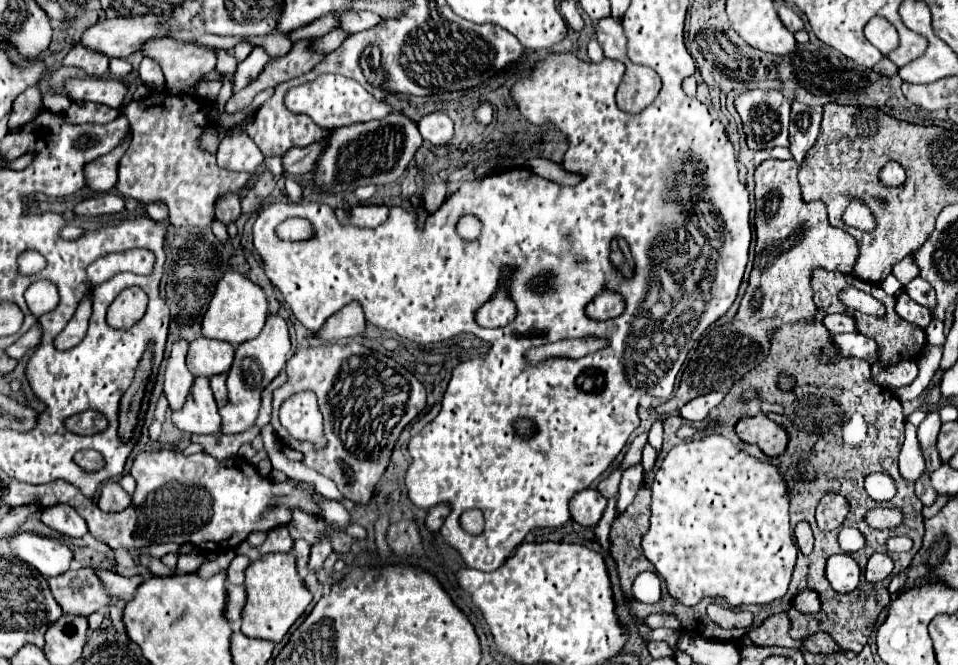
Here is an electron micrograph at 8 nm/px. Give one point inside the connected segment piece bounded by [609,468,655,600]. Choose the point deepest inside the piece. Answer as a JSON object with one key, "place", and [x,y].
{"place":[629,527]}

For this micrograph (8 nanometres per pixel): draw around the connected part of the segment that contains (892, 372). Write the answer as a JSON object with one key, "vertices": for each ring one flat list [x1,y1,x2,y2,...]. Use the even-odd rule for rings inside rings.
{"vertices":[[905,360,897,366,891,366,889,370,881,370,879,368,879,374,875,376,877,384,883,387,900,388,907,386,918,375,918,365,914,360]]}

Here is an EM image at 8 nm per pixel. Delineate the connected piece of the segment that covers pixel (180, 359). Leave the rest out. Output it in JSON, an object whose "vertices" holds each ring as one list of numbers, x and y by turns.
{"vertices":[[185,338,175,340,171,354,167,358,167,368,165,368,165,394,169,400,169,408,177,410,183,406,189,388,193,384,193,374,185,366,185,354,187,354,189,342]]}

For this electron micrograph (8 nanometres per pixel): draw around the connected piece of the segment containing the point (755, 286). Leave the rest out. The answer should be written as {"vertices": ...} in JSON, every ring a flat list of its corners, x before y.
{"vertices":[[769,158,755,170,757,248,755,248,753,270,749,276,749,286,745,290,745,296,739,304,735,318,729,324,707,330,705,340,701,336,697,348,693,348,687,354,679,388,673,398,669,398,667,402,657,406,659,414,675,414,681,406,685,406,689,400,693,400,701,394,709,394,715,390,729,392,733,382,741,380,749,370,757,368,765,360,765,354,769,354,769,348,771,348,769,332,773,332,773,328,781,328,781,324,795,324,797,321,813,322,816,306,809,278,811,278,811,270,815,266,825,268,825,270,853,274,853,264,857,262,857,240,851,234,847,234,845,230,833,228,829,224,825,204,821,204,821,200,813,200,813,202,803,200,801,188,797,182,797,172,799,172,799,166,795,164,793,158,789,158,789,160]]}

